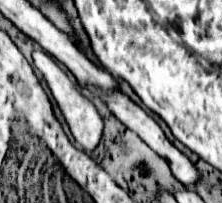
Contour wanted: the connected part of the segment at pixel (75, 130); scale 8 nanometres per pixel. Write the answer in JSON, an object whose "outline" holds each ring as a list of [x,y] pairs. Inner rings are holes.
{"outline":[[[36,50],[32,56],[34,56],[34,66],[36,66],[36,68],[40,70],[40,74],[44,76],[44,80],[46,80],[46,84],[48,84],[48,88],[50,88],[50,92],[52,92],[56,104],[58,104],[58,108],[62,110],[62,114],[64,114],[64,118],[66,118],[66,124],[68,124],[68,128],[70,128],[74,140],[76,140],[86,152],[94,150],[94,148],[98,146],[98,140],[100,140],[100,136],[102,136],[102,126],[104,126],[104,124],[102,124],[102,118],[98,116],[98,112],[96,112],[96,108],[94,108],[94,104],[92,104],[86,96],[80,94],[80,90],[72,84],[72,80],[66,76],[66,72],[56,64],[56,60],[54,60],[48,52]]]}

